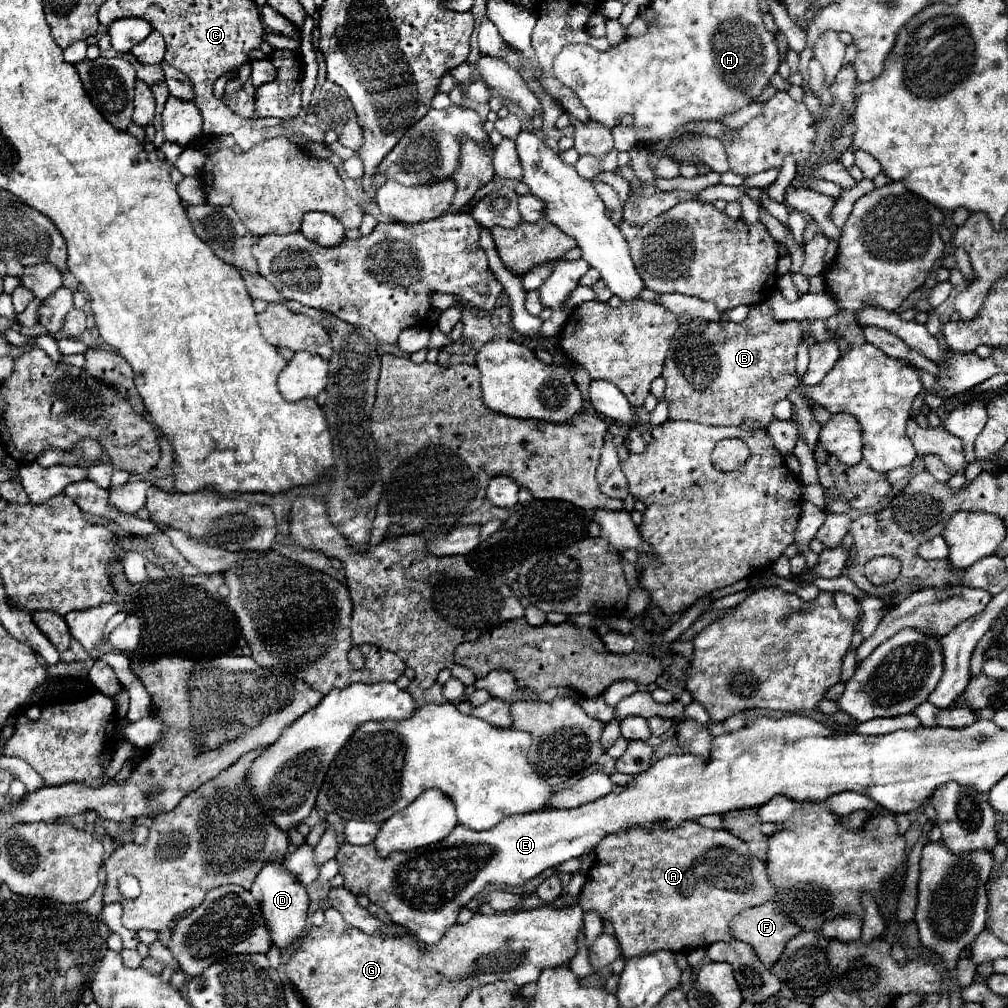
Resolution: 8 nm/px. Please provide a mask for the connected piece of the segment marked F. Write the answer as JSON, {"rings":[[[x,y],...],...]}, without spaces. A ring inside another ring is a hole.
{"rings":[[[769,902],[737,914],[733,918],[731,930],[737,940],[751,944],[759,960],[771,968],[779,960],[787,942],[803,928],[789,920],[789,916],[773,902]]]}

